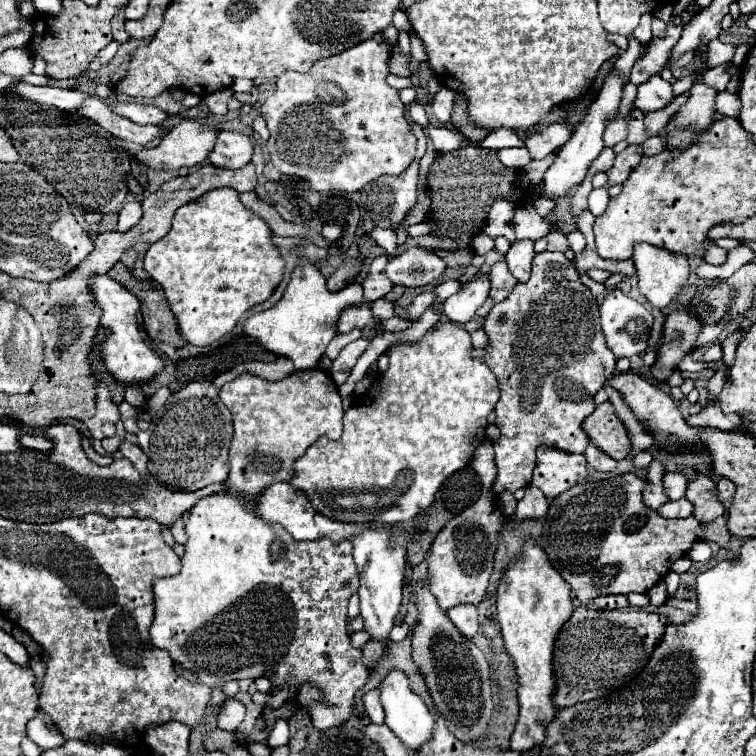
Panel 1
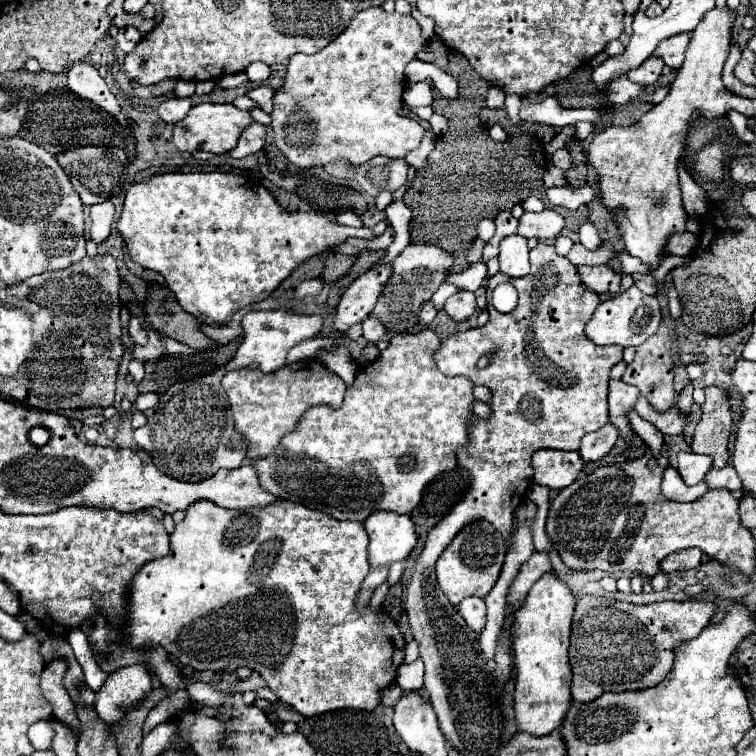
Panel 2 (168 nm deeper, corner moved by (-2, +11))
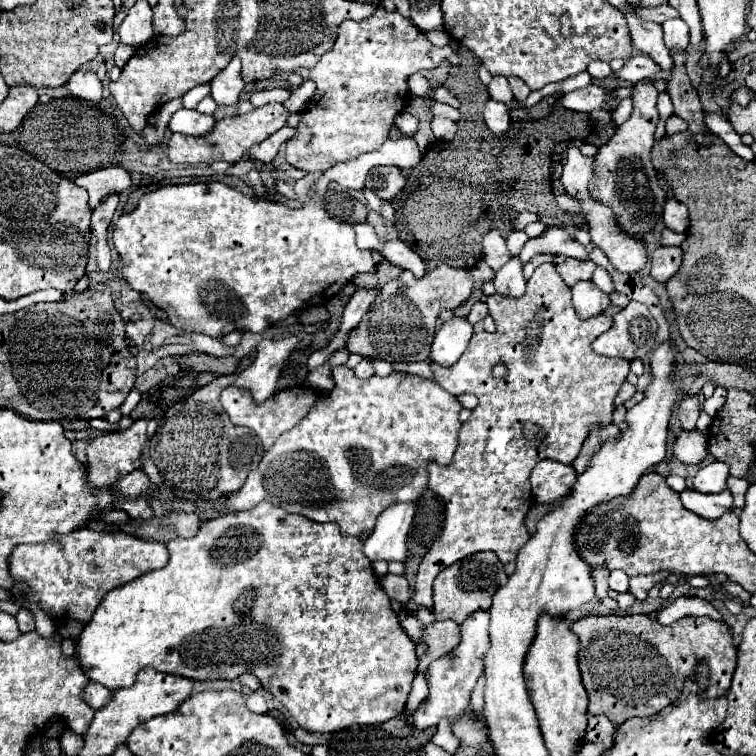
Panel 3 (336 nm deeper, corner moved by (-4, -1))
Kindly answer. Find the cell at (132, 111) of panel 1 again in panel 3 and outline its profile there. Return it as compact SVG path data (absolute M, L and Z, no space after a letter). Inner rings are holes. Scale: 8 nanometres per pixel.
M181 108L171 116L167 128L171 132L179 132L179 134L187 134L187 136L203 136L203 134L211 132L213 124L215 124L213 116L201 114L197 110Z

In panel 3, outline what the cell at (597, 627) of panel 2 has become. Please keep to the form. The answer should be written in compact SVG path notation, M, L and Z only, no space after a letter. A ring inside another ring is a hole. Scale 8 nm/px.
M591 614L571 624L571 630L579 636L579 670L583 676L583 686L589 694L589 714L605 714L615 726L623 724L635 716L653 716L671 704L683 690L683 682L691 676L693 666L699 660L705 660L711 668L709 688L705 696L715 698L727 692L735 666L737 666L737 650L725 620L713 620L709 616L685 616L669 626L659 624L657 620L649 620L649 616L639 614Z

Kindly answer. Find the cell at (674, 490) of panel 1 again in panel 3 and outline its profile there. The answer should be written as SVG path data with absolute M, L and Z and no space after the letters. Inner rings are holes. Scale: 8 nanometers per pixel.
M711 462L711 464L703 466L703 468L699 468L699 472L691 480L691 486L693 486L693 490L703 492L703 494L723 492L727 488L725 486L727 476L729 476L729 466L727 464Z

